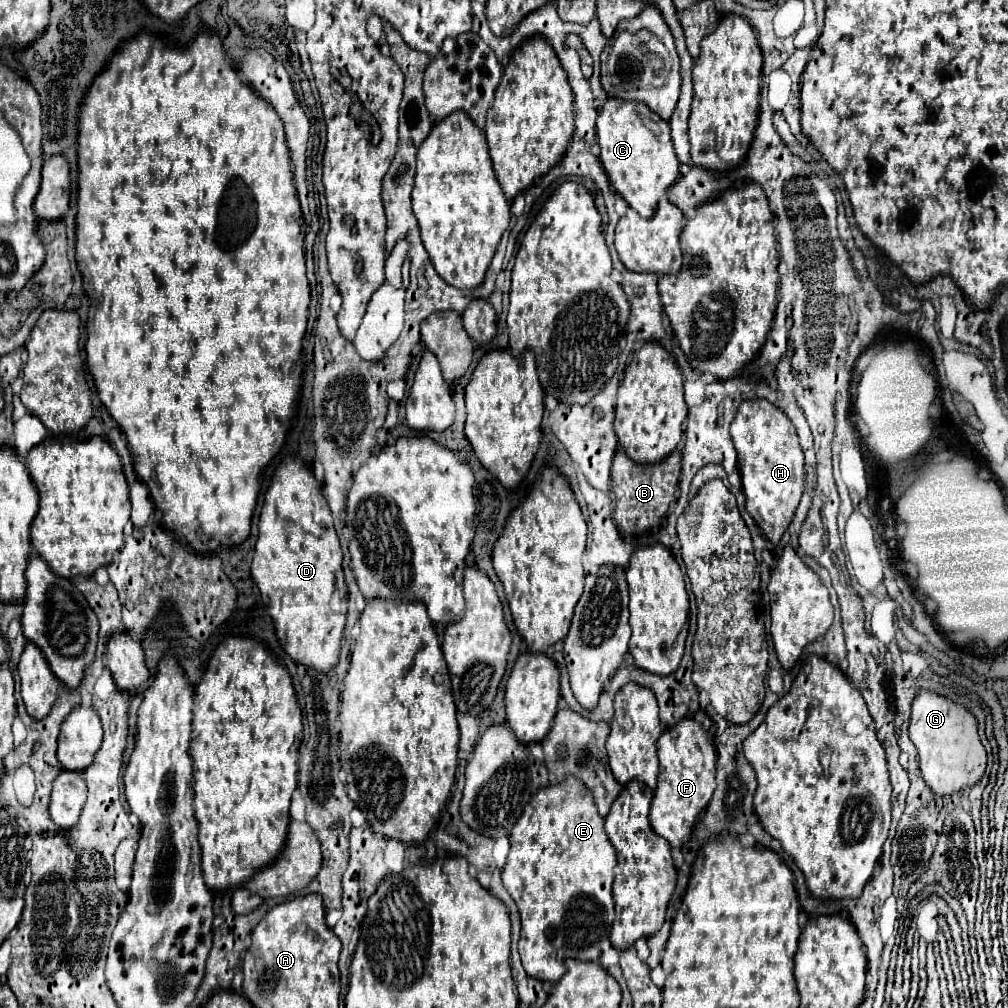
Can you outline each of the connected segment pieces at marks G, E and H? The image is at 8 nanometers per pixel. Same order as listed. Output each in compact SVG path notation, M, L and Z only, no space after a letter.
M918 693L912 703L910 739L918 749L922 779L934 795L946 797L972 787L982 779L986 769L986 751L978 737L976 719L966 711L966 707L956 705L936 693Z
M572 775L564 777L556 785L540 787L512 827L510 853L502 869L502 883L516 901L522 917L522 937L518 951L530 977L556 983L564 971L562 959L574 957L582 961L596 961L600 957L602 941L610 937L608 933L614 921L614 865L616 851L604 833L604 819L598 815L590 789L586 789L586 785L582 785L582 781Z
M752 399L740 403L730 425L730 435L738 451L746 511L762 529L764 537L770 543L778 543L794 517L804 491L804 455L796 429L782 409L766 399Z

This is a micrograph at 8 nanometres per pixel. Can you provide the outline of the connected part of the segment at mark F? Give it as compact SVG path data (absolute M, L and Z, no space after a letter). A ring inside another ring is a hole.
M684 717L678 725L672 725L670 729L666 729L658 739L658 759L660 759L660 773L658 773L654 799L650 805L650 827L660 837L668 839L672 847L682 847L688 843L692 835L692 827L698 813L708 805L716 789L716 749L708 737L708 731L696 719Z

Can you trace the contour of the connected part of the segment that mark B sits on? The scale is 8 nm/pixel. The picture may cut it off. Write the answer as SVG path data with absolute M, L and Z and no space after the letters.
M622 447L616 449L616 457L612 463L612 493L616 495L616 505L614 505L614 521L618 527L626 533L642 533L646 529L658 527L668 509L670 503L676 499L676 485L680 481L680 469L682 469L682 453L672 451L666 459L658 463L636 463L632 461Z

